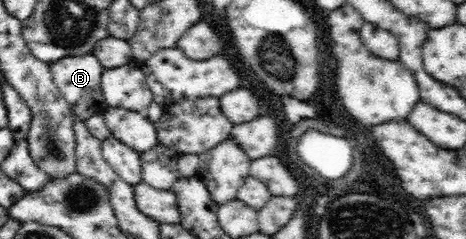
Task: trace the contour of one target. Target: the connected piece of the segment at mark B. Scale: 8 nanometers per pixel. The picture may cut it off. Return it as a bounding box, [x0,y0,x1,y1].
[50,53,107,122]

